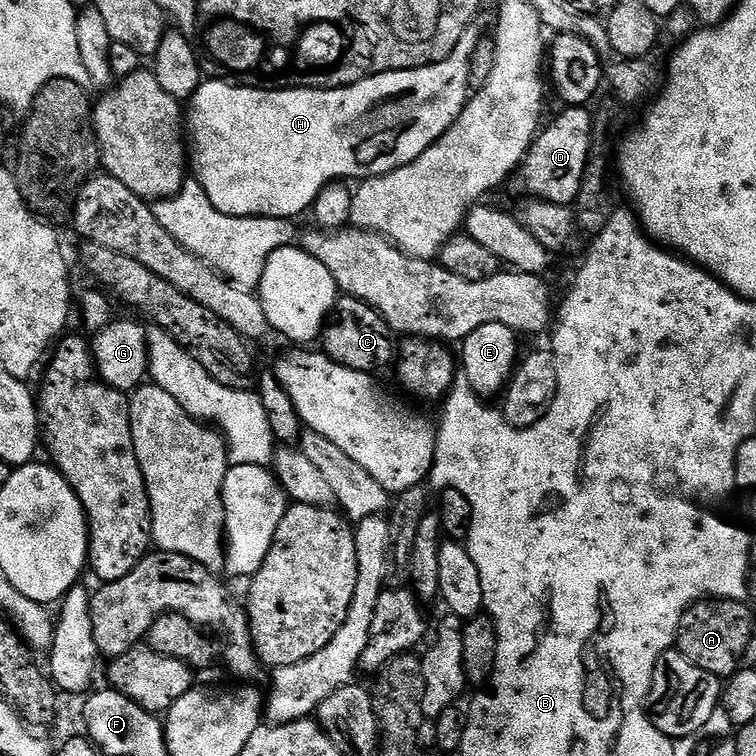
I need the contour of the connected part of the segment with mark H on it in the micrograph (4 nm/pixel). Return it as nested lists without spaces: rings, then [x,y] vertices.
[[[473,26],[464,32],[464,39],[451,45],[452,53],[445,60],[430,62],[421,68],[407,68],[397,72],[383,72],[377,76],[366,78],[357,84],[345,88],[278,88],[268,86],[245,86],[243,83],[227,84],[224,80],[205,79],[200,89],[192,95],[186,104],[186,136],[190,141],[190,172],[194,180],[202,186],[206,197],[210,198],[217,210],[231,216],[279,216],[281,218],[297,218],[309,211],[320,191],[328,184],[337,182],[359,182],[369,180],[372,176],[390,174],[410,162],[414,162],[429,146],[462,114],[470,99],[470,66],[472,55],[482,39],[479,27]]]

